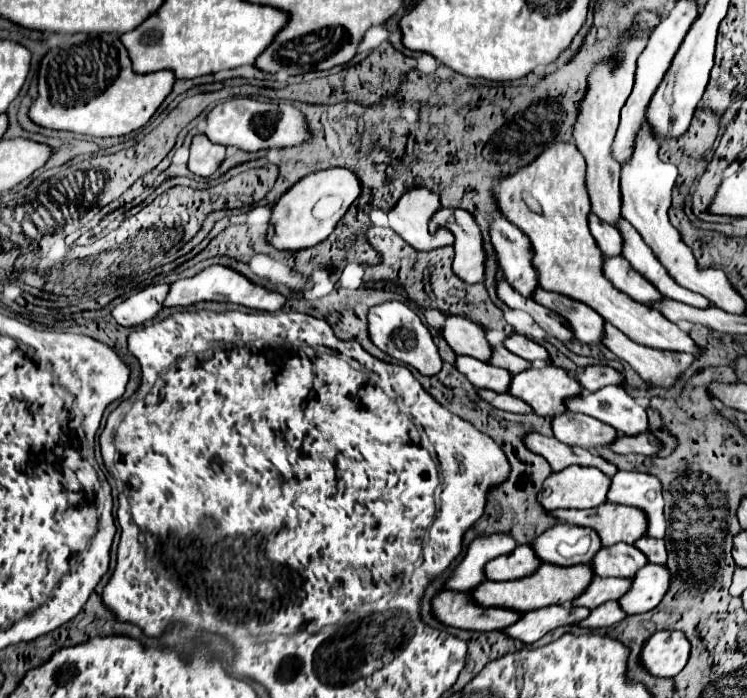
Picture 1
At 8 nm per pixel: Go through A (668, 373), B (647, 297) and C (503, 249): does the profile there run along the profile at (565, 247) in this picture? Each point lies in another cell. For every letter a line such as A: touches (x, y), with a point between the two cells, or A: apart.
A: touches (646, 345)
B: touches (619, 288)
C: touches (530, 248)

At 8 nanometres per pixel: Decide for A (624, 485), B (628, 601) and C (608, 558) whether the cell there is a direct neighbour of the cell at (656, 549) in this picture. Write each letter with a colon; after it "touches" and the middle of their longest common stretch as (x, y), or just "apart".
A: touches (653, 537)
B: touches (656, 564)
C: touches (641, 551)

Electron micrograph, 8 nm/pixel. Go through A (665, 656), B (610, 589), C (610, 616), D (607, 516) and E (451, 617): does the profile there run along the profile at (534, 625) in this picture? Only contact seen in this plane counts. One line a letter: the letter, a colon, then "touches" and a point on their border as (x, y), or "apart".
A: apart
B: touches (580, 606)
C: touches (584, 617)
D: apart
E: touches (511, 624)

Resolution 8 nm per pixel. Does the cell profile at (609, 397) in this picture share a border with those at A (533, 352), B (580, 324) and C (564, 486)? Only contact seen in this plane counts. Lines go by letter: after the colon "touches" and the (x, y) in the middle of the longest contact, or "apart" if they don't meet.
A: apart
B: apart
C: apart

